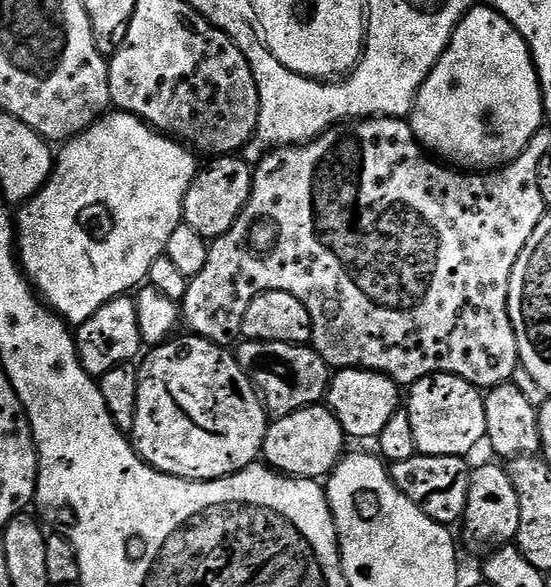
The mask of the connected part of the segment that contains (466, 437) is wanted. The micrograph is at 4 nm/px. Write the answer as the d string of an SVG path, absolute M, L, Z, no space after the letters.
M425 376L423 380L409 385L404 410L412 418L412 435L416 437L418 452L423 456L469 457L470 451L486 440L486 402L483 393L458 376Z

